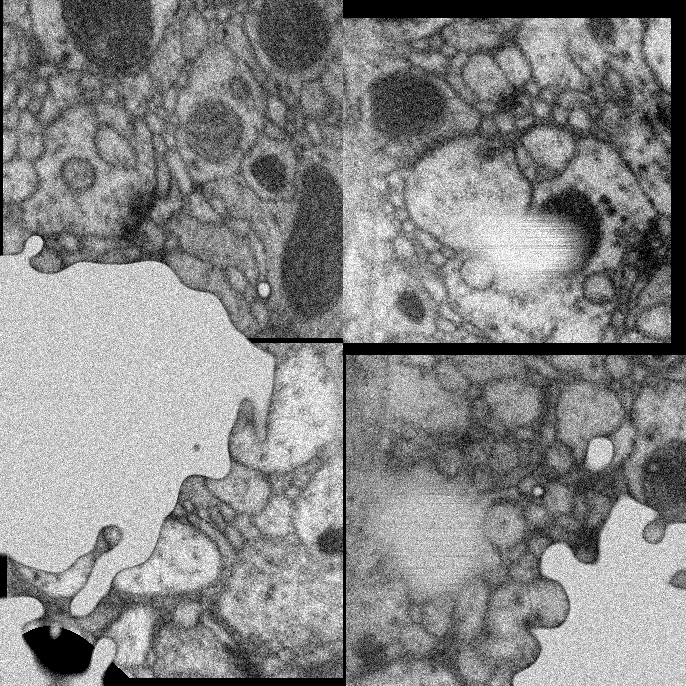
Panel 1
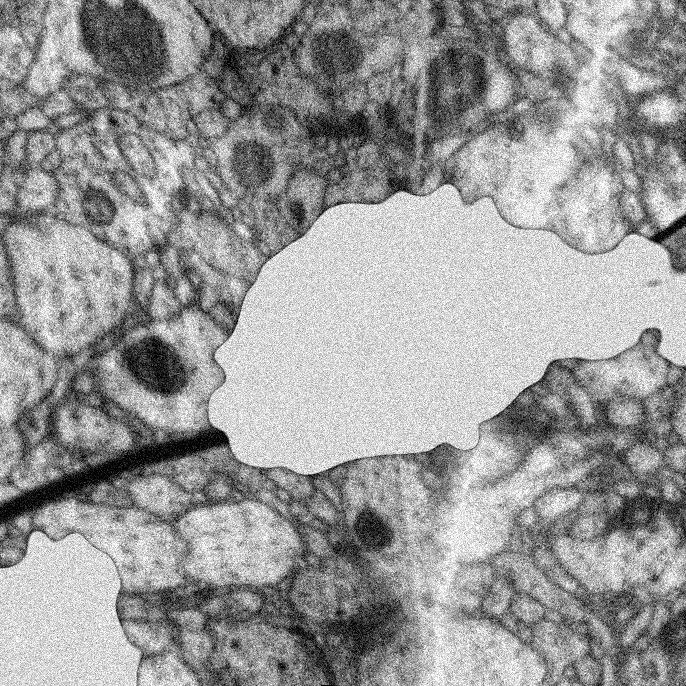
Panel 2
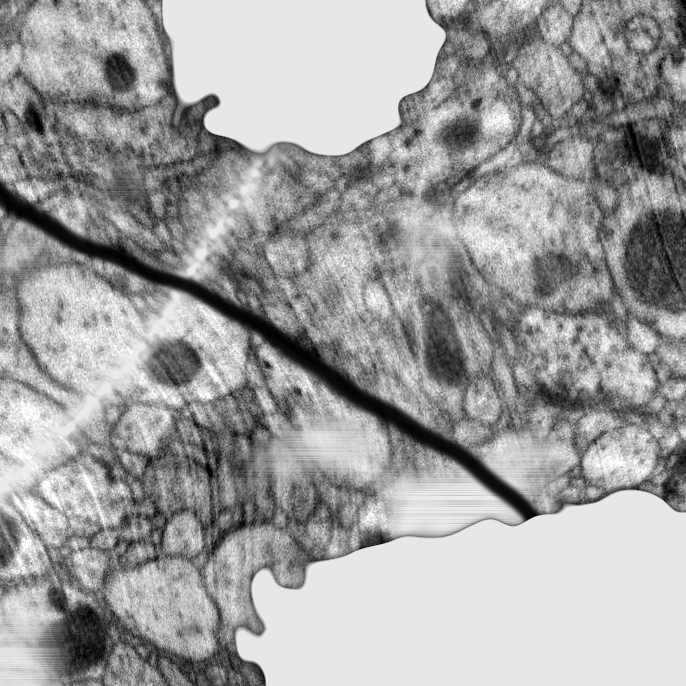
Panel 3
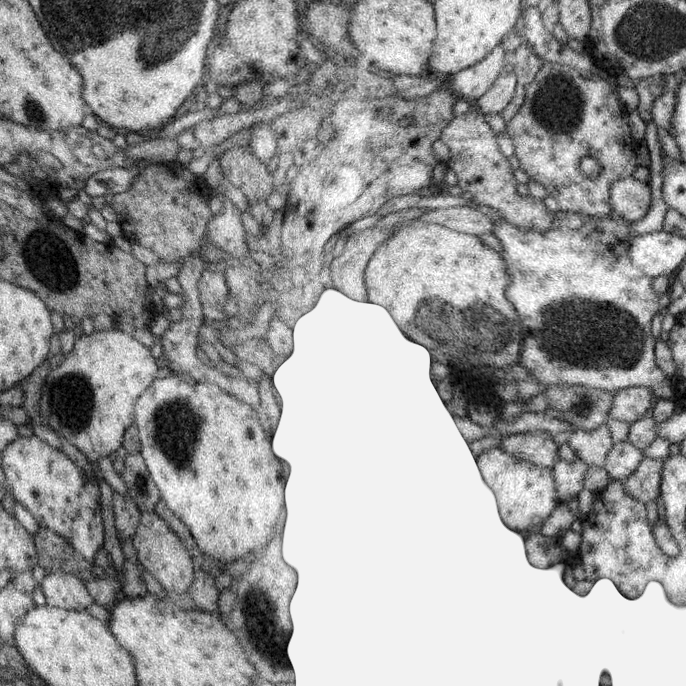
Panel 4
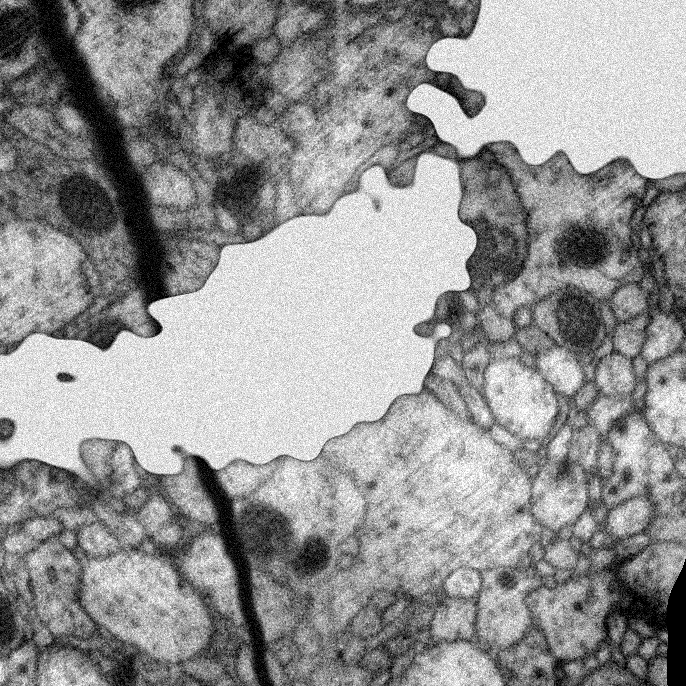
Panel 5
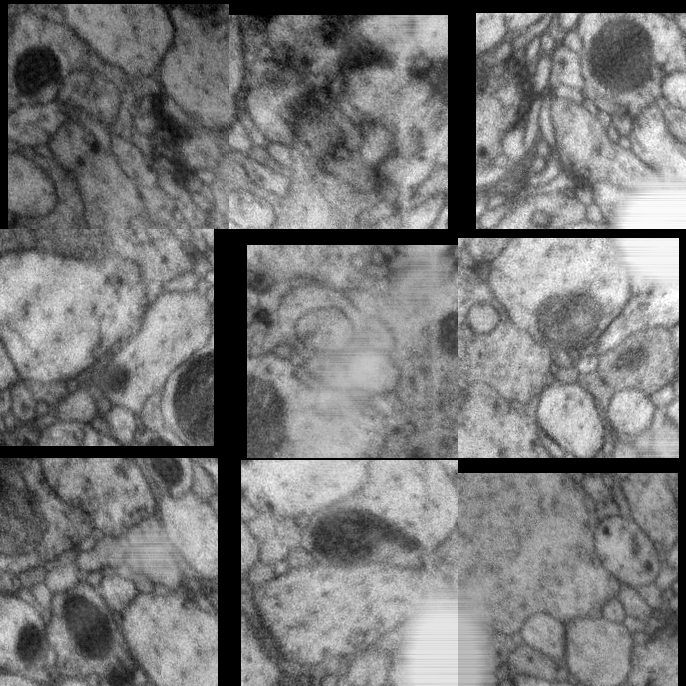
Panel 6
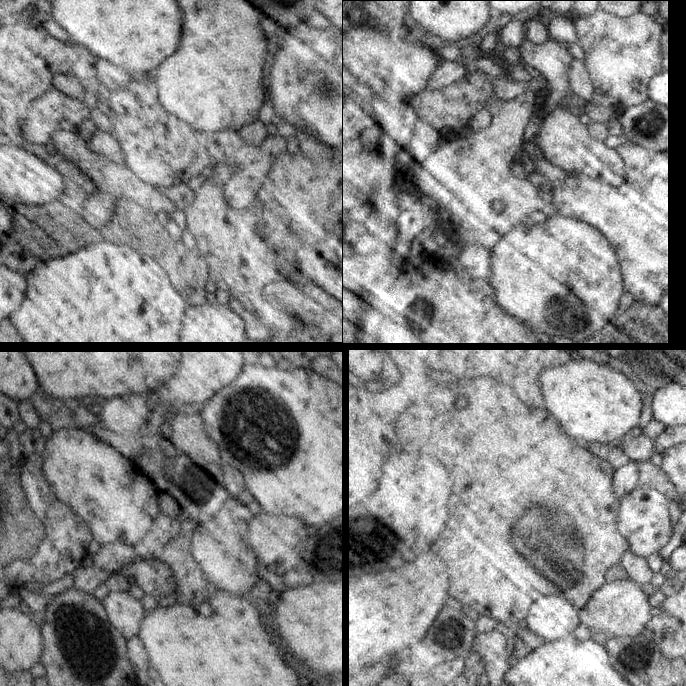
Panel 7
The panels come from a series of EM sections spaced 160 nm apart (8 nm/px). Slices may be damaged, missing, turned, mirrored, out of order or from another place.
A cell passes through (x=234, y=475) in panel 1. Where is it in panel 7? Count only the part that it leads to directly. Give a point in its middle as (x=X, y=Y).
(x=225, y=560)

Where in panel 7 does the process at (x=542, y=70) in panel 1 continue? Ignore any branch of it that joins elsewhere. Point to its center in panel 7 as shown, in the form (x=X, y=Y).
(x=624, y=54)

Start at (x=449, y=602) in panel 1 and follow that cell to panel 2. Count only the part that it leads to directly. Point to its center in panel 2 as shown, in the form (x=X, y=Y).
(x=477, y=578)

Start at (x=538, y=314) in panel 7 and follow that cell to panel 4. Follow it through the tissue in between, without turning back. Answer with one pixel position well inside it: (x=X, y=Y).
(x=432, y=282)

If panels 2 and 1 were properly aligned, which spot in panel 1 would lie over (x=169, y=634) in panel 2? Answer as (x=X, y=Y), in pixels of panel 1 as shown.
(x=130, y=648)

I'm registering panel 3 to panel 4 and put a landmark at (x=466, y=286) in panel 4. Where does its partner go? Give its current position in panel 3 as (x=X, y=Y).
(x=568, y=248)

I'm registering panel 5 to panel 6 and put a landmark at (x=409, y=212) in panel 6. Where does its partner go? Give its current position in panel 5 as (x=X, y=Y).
(x=335, y=170)

